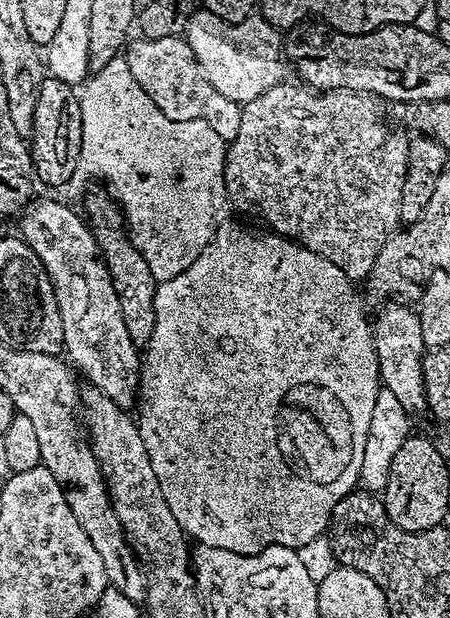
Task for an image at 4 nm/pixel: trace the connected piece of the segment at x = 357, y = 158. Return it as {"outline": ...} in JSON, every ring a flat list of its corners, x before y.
{"outline":[[268,88,261,92,253,100,242,103,239,114,239,127,235,130,235,139,230,139,227,147,227,198,239,210,248,210,251,214,260,214,264,218,266,225,274,233,282,234,299,243,300,246,307,246,313,252,325,256,333,264,337,264,346,272,347,277,352,280,362,279,374,269,379,262,381,255,388,249,391,234,396,233,399,217,401,216,401,206,403,204,403,189,406,186,406,172,409,159,409,149,404,143,396,141,368,140,358,131,357,115,361,109,370,108,376,100,376,95,354,94,351,90,338,88,335,93,324,100,311,101,294,96,293,93,285,93,276,89]]}

